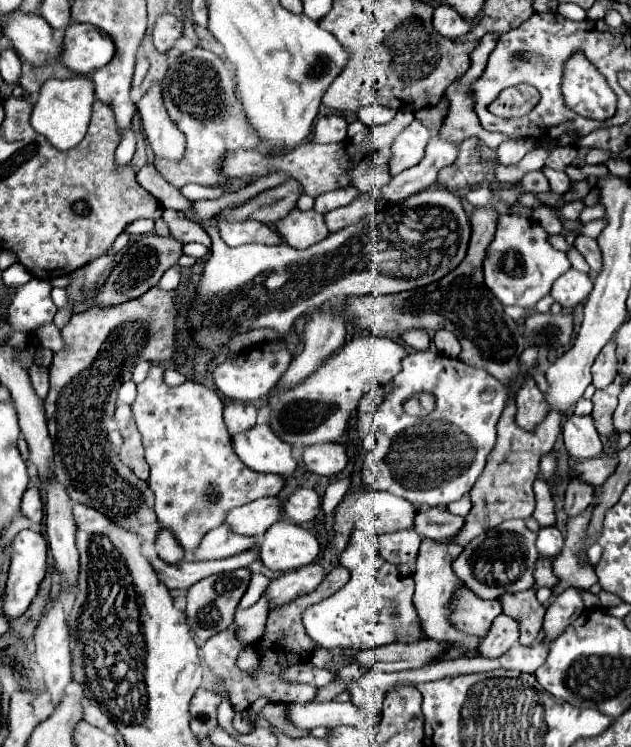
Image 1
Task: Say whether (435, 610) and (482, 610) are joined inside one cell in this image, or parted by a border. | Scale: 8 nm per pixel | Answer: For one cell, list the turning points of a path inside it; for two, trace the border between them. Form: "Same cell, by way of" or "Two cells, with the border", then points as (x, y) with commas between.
Two cells, with the border (464, 586), (453, 592), (452, 600), (449, 600), (447, 604), (447, 608), (450, 610), (449, 622), (458, 631), (463, 631), (466, 635), (480, 639)

